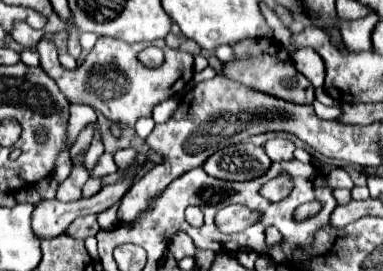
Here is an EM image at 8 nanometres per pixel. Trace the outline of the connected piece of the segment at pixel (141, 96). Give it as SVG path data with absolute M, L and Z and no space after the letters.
M99 38L95 48L89 52L87 60L83 62L83 66L79 66L77 70L65 70L59 60L57 60L57 46L53 40L41 40L37 44L37 52L41 58L41 66L43 70L57 82L57 86L61 86L61 92L67 96L67 100L71 104L89 104L97 110L101 110L111 122L119 124L119 126L129 126L133 128L135 122L139 118L151 116L153 108L175 96L179 92L179 84L185 84L185 74L189 72L189 82L193 80L193 56L187 52L179 52L179 50L171 50L163 40L155 40L151 42L153 46L161 48L165 52L165 60L161 66L149 68L145 64L139 62L137 54L147 46L145 42L141 44L127 44L115 38Z

